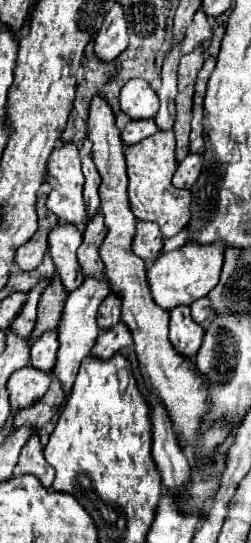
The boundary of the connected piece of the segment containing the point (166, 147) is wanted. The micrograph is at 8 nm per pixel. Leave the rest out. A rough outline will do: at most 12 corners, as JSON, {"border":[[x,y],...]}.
{"border":[[173,132],[127,150],[129,204],[175,236],[191,218],[177,190]]}

